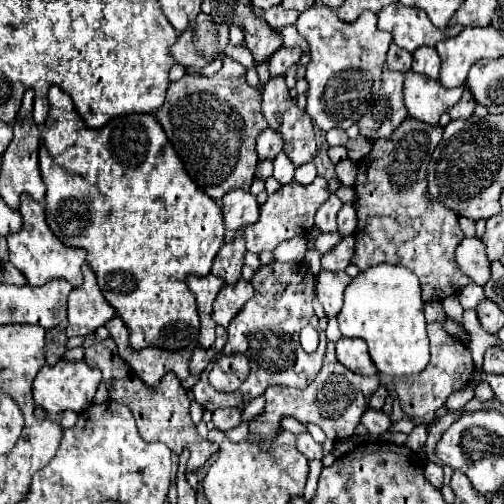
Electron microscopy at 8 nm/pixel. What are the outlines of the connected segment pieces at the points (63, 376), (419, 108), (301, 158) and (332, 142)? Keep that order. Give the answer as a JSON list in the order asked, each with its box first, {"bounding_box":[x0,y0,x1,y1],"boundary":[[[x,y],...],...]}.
[{"bounding_box":[33,360,101,422],"boundary":[[[59,360],[55,366],[45,364],[41,368],[41,372],[37,374],[37,378],[33,382],[33,400],[39,408],[45,410],[49,420],[59,422],[61,414],[65,410],[73,410],[79,414],[85,408],[89,408],[89,404],[93,402],[93,396],[97,392],[99,382],[101,382],[101,372],[93,370],[85,360],[81,360],[81,362]]]},{"bounding_box":[403,70,463,126],"boundary":[[[411,70],[405,74],[403,102],[411,118],[421,120],[429,126],[437,126],[443,112],[447,112],[457,100],[461,100],[463,86],[443,88],[437,80],[425,80],[425,76],[415,76]]]},{"bounding_box":[261,76,315,166],"boundary":[[[279,76],[275,80],[269,80],[269,84],[263,90],[263,106],[261,112],[269,124],[271,130],[279,132],[283,138],[283,152],[289,156],[289,160],[297,166],[313,162],[315,158],[315,130],[313,130],[313,122],[309,120],[309,114],[305,110],[301,110],[291,98],[289,98],[289,90],[285,86],[285,78]]]},{"bounding_box":[326,128,349,146],"boundary":[[[333,128],[326,133],[326,140],[330,146],[345,146],[349,138],[345,130]]]}]

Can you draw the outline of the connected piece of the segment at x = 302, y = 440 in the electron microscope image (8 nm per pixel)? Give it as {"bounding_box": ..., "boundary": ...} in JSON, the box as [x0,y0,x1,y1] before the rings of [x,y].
{"bounding_box":[297,432,323,460],"boundary":[[[309,432],[297,436],[297,450],[299,450],[301,454],[305,454],[309,460],[313,460],[313,458],[321,460],[321,458],[323,458],[323,448],[311,438]]]}

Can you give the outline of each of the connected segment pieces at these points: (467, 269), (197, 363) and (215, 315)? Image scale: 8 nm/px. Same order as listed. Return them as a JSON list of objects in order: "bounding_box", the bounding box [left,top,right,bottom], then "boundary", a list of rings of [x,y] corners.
[{"bounding_box":[455,238,491,286],"boundary":[[[465,238],[455,250],[455,262],[461,272],[465,272],[475,284],[485,286],[491,272],[489,260],[485,256],[485,246],[479,238]]]},{"bounding_box":[189,345,207,375],"boundary":[[[197,345],[192,351],[192,356],[189,364],[189,371],[193,375],[200,375],[207,367],[206,351]]]},{"bounding_box":[211,278,255,328],"boundary":[[[241,278],[237,284],[233,286],[225,286],[215,302],[213,302],[213,312],[211,312],[211,318],[217,322],[217,326],[223,326],[227,328],[229,322],[237,316],[237,312],[245,306],[245,302],[255,294],[253,286]]]}]

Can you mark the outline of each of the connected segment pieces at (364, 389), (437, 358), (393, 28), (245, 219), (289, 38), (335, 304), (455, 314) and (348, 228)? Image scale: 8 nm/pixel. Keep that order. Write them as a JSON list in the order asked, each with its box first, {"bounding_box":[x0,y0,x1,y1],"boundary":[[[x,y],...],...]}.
[{"bounding_box":[249,342,379,440],"boundary":[[[327,342],[327,352],[323,358],[323,368],[317,374],[317,386],[311,384],[305,390],[271,386],[265,392],[265,408],[249,422],[249,440],[269,440],[277,438],[281,432],[281,420],[285,416],[293,416],[303,424],[317,424],[327,434],[329,440],[343,440],[355,434],[363,412],[369,406],[369,398],[379,388],[379,376],[359,376],[349,372],[335,358],[335,344]]]},{"bounding_box":[393,322,475,424],"boundary":[[[437,322],[427,324],[427,332],[429,332],[429,340],[431,340],[431,360],[429,360],[427,368],[417,376],[395,378],[393,384],[395,384],[395,392],[401,402],[403,412],[409,418],[425,418],[431,424],[435,420],[435,410],[443,408],[446,404],[445,400],[453,392],[465,388],[471,382],[475,364],[471,360],[469,348],[459,338],[447,334],[443,326],[439,326]]]},{"bounding_box":[377,2,447,52],"boundary":[[[399,2],[385,6],[379,14],[377,28],[393,36],[393,42],[409,52],[421,46],[435,46],[447,38],[447,30],[439,30],[419,8],[407,8]]]},{"bounding_box":[221,190,259,242],"boundary":[[[231,190],[221,200],[223,220],[225,220],[225,242],[233,240],[237,230],[247,228],[249,224],[257,222],[259,206],[253,194],[243,190]]]},{"bounding_box":[277,26,309,54],"boundary":[[[287,26],[287,28],[279,30],[277,34],[283,36],[283,46],[287,46],[287,48],[295,48],[295,46],[297,46],[297,48],[303,50],[303,54],[309,54],[309,46],[307,46],[307,42],[299,36],[299,32],[297,32],[295,26]]]},{"bounding_box":[317,272,351,316],"boundary":[[[319,272],[317,282],[317,298],[323,304],[323,310],[327,316],[337,316],[343,304],[343,292],[349,286],[351,278],[345,272]]]},{"bounding_box":[443,296,463,322],"boundary":[[[449,296],[449,298],[445,298],[445,300],[443,300],[443,310],[445,310],[445,314],[447,314],[447,316],[451,316],[453,320],[461,322],[463,308],[461,308],[461,304],[459,304],[459,300],[457,300],[455,296]]]},{"bounding_box":[337,204,357,236],"boundary":[[[343,204],[339,214],[337,214],[337,224],[339,224],[339,234],[341,236],[351,236],[353,230],[357,228],[357,214],[351,204]]]}]

